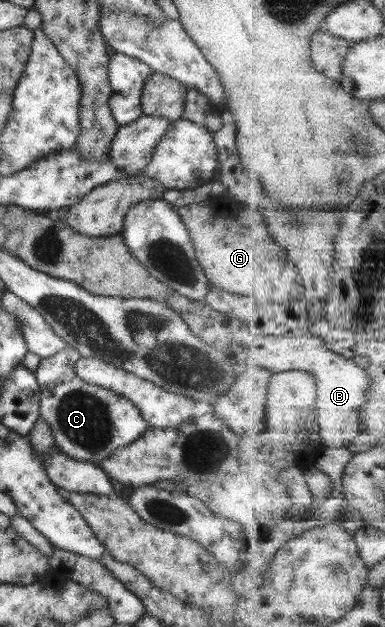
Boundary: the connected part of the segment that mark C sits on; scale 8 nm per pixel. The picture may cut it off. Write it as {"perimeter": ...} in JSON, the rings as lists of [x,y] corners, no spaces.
{"perimeter":[[[70,346],[62,348],[53,356],[41,358],[33,371],[37,381],[39,418],[52,432],[55,449],[73,459],[98,464],[116,449],[138,440],[149,427],[140,417],[133,403],[110,390],[84,383],[75,373],[79,353]]]}

